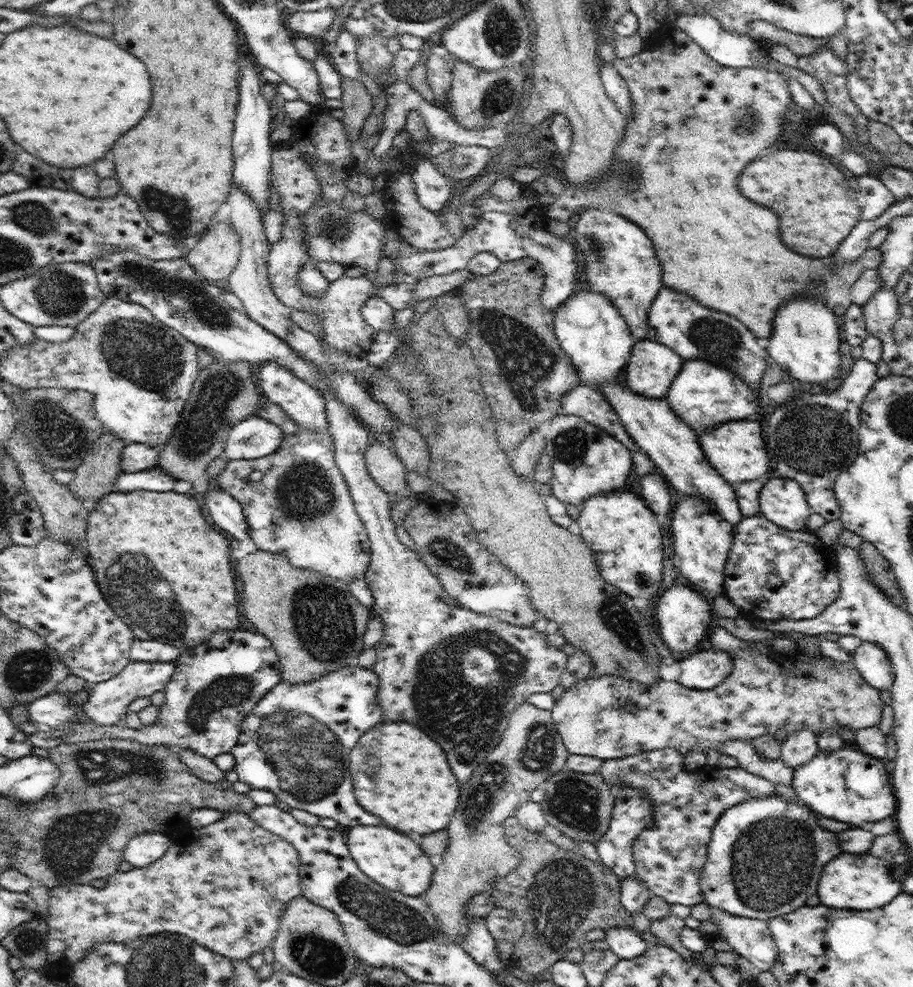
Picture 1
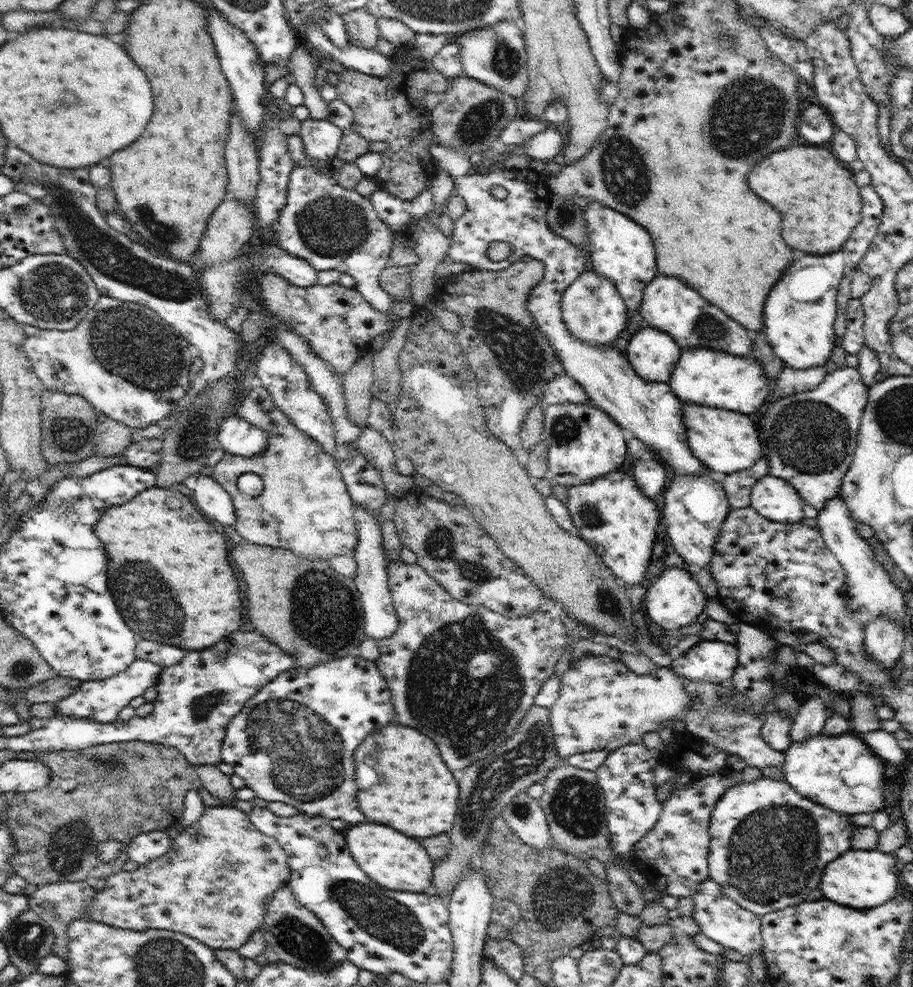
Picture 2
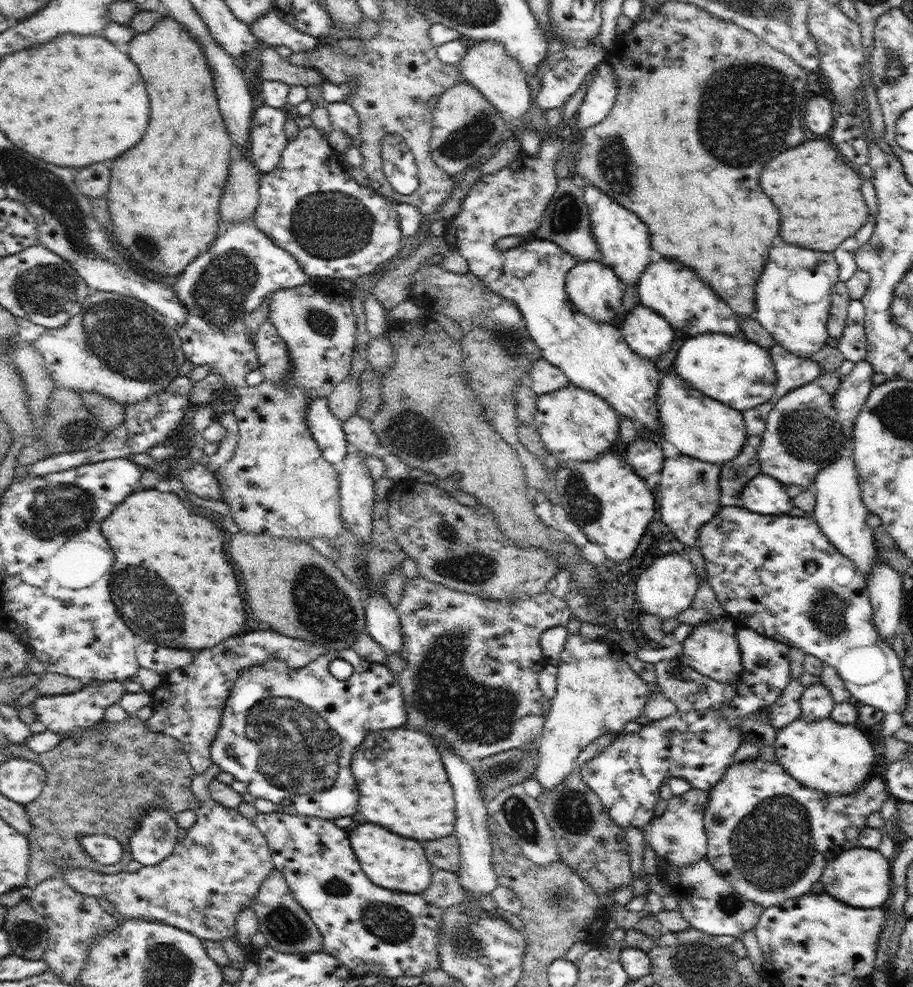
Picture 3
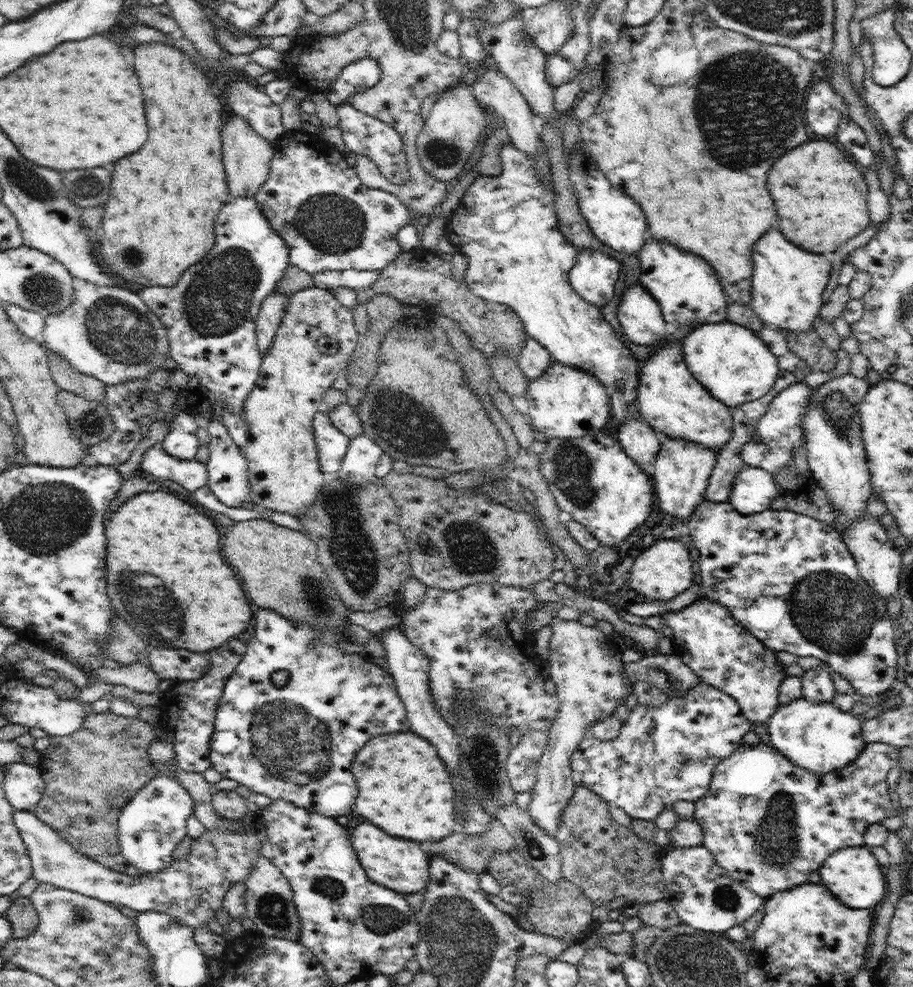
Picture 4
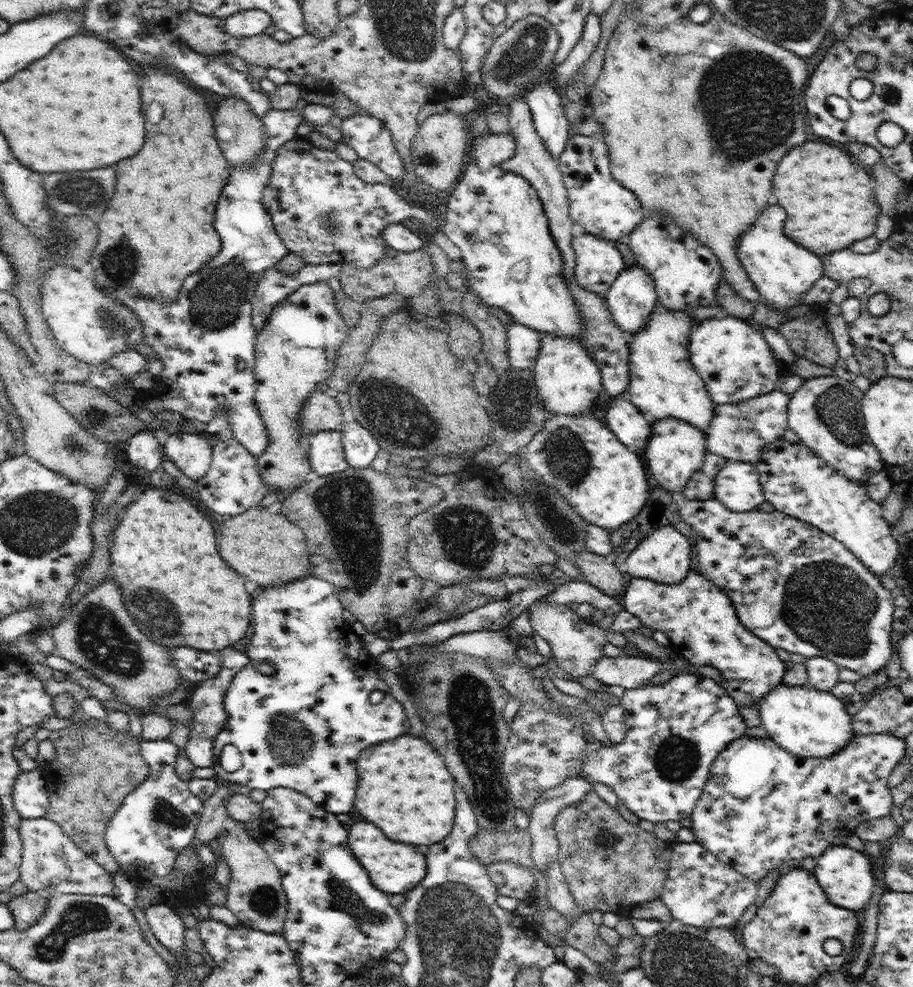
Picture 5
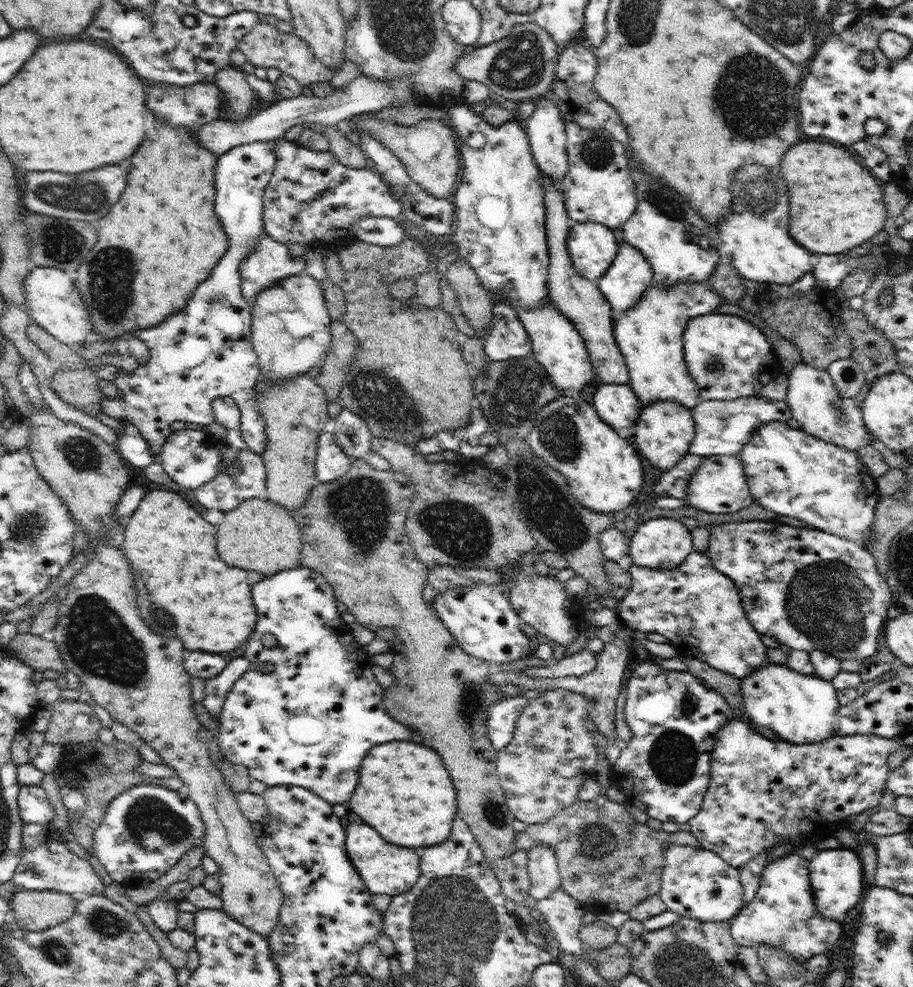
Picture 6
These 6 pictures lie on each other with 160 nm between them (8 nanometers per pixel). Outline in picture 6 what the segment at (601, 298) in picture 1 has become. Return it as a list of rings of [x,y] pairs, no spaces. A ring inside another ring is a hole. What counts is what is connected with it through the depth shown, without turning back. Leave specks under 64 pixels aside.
[[[572,222],[566,248],[576,272],[593,282],[606,274],[618,253],[614,231],[597,222]]]

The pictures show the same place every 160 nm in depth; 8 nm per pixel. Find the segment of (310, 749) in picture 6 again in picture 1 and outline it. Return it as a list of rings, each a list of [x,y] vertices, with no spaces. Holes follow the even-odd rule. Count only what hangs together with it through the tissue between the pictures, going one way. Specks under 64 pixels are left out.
[[[358,664],[328,673],[312,682],[290,684],[281,680],[264,695],[240,725],[240,737],[231,750],[235,758],[233,769],[239,780],[251,789],[273,792],[278,801],[284,801],[292,808],[306,810],[319,818],[332,818],[342,826],[382,824],[380,818],[358,804],[348,770],[349,754],[356,742],[384,720],[377,699],[378,689],[379,678],[374,670],[364,669]]]

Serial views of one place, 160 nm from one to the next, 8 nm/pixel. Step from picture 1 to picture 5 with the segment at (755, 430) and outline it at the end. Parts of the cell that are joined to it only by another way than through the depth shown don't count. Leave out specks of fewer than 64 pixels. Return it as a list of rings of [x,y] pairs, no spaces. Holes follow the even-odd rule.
[[[659,305],[649,318],[648,324],[629,338],[629,375],[630,382],[626,396],[636,408],[652,420],[677,418],[688,424],[706,431],[714,418],[716,404],[710,399],[710,394],[689,359],[689,338],[695,321],[690,317],[692,312],[686,310],[667,310]]]

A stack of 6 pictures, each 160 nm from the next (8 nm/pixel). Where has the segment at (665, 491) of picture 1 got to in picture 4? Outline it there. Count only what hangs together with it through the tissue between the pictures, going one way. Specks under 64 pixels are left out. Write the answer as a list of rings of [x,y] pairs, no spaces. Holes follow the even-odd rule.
[[[627,418],[626,422],[620,422],[620,428],[617,435],[624,452],[640,466],[645,464],[654,464],[658,453],[661,451],[660,440],[656,437],[656,431],[641,418]]]

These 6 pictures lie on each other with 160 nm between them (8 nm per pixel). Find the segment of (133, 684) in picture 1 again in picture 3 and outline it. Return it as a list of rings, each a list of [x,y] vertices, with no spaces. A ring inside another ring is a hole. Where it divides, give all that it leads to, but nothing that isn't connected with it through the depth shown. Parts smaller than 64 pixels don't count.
[[[106,681],[101,685],[84,686],[75,693],[68,695],[56,694],[54,696],[38,695],[38,698],[32,702],[37,719],[46,726],[46,730],[58,734],[73,735],[78,730],[94,728],[106,714],[106,708],[116,704],[124,696],[127,690],[124,688],[123,681]]]

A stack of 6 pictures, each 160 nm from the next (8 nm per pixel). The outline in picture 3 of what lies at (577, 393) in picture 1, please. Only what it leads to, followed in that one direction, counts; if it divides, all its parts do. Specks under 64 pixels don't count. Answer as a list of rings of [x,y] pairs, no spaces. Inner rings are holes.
[[[544,358],[533,362],[529,374],[532,378],[531,390],[538,396],[560,390],[571,384],[562,370]]]

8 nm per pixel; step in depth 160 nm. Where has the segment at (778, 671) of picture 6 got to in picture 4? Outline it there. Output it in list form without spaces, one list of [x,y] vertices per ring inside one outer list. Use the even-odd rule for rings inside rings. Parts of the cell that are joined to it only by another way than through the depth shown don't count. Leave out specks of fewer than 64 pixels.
[[[804,697],[790,704],[780,704],[768,721],[770,743],[796,766],[824,776],[833,770],[848,766],[860,756],[866,742],[862,736],[862,719],[849,712],[842,712],[833,702],[816,704]]]

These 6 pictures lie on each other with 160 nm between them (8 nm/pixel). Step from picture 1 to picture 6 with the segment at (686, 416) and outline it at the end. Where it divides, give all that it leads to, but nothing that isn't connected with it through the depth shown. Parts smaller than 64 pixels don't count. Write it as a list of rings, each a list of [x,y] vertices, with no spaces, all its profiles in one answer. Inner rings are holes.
[[[712,312],[692,318],[683,334],[683,347],[688,370],[699,386],[702,400],[726,401],[755,396],[781,373],[779,361],[767,335],[759,326],[741,316]]]

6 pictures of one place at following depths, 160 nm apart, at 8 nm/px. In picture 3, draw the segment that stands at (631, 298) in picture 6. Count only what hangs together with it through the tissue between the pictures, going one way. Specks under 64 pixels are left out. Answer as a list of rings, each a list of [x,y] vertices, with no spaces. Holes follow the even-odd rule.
[[[639,303],[624,316],[620,326],[628,346],[642,358],[655,362],[675,342],[672,325],[651,308]]]

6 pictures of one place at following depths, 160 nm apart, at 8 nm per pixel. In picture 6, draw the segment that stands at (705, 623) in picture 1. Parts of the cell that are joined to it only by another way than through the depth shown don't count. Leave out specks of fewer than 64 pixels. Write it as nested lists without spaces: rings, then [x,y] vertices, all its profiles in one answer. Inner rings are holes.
[[[659,517],[640,523],[630,541],[629,555],[633,564],[648,568],[676,568],[693,551],[691,531],[681,521],[667,517]]]

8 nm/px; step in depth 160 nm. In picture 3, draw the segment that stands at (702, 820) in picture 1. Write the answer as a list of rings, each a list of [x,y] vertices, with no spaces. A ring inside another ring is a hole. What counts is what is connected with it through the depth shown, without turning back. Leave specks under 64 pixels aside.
[[[692,787],[686,793],[669,799],[668,805],[659,817],[651,820],[643,831],[643,839],[652,846],[658,857],[658,877],[665,881],[668,871],[678,871],[681,866],[696,864],[706,857],[707,836],[703,821],[708,804],[708,791]]]

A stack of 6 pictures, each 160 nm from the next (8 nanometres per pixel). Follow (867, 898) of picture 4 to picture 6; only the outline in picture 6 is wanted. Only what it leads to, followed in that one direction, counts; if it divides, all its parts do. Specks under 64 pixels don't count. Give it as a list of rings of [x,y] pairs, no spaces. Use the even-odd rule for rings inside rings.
[[[846,847],[818,850],[809,861],[808,868],[815,905],[820,914],[842,924],[846,923],[848,911],[858,907],[867,888],[863,876],[863,862],[858,852]]]

